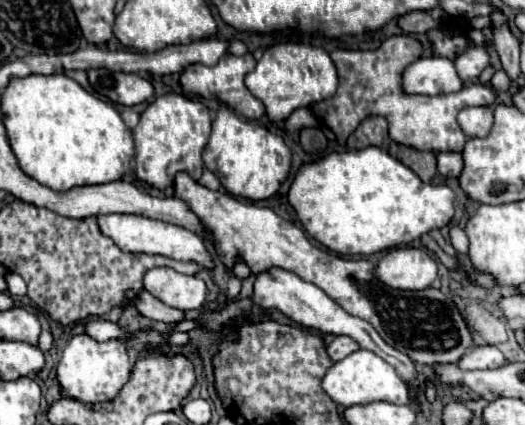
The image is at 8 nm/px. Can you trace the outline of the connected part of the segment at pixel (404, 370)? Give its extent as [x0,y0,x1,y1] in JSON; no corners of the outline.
[253,267,419,397]

